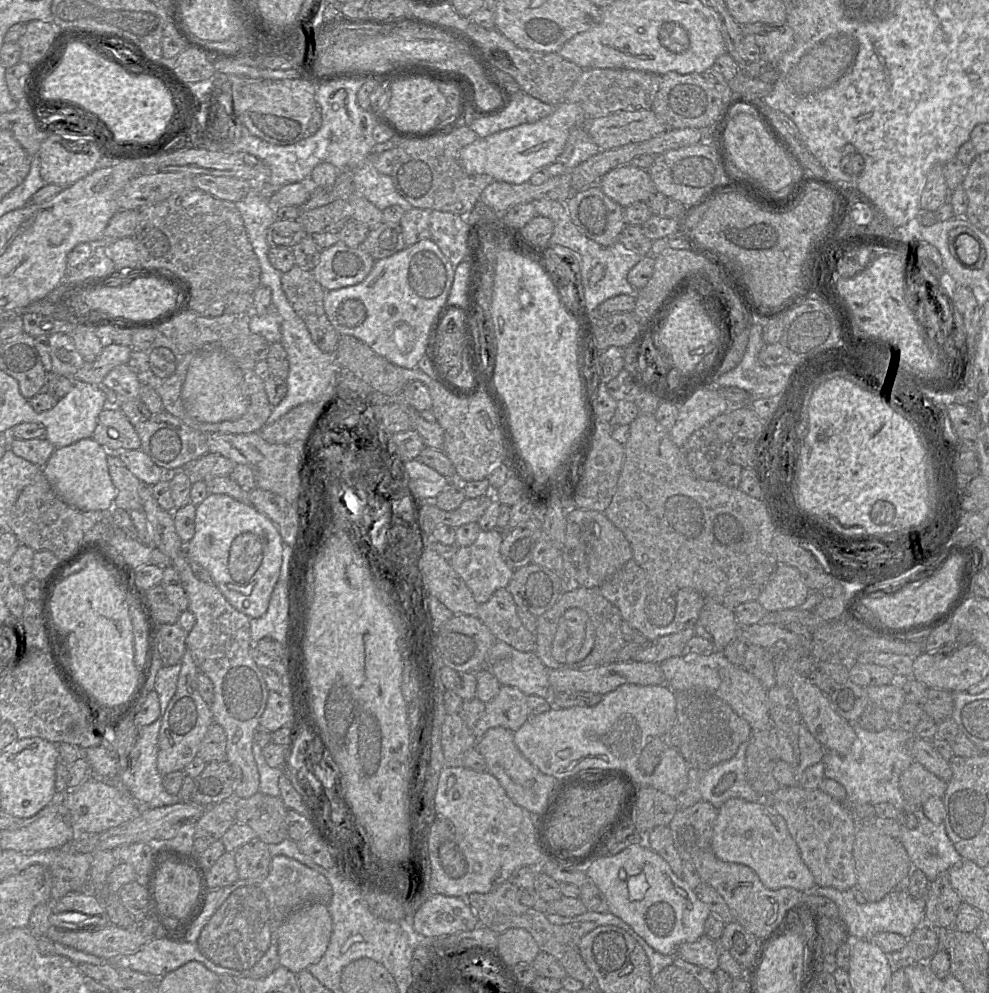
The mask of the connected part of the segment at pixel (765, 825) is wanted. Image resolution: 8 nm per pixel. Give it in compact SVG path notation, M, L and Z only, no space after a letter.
M741 798L727 800L719 809L713 825L710 850L721 861L744 864L759 877L762 884L770 890L791 887L802 892L811 892L815 881L808 867L803 862L798 846L790 835L784 818L771 804L763 800L748 802Z

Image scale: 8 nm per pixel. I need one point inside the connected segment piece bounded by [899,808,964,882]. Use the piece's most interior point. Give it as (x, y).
(930, 850)

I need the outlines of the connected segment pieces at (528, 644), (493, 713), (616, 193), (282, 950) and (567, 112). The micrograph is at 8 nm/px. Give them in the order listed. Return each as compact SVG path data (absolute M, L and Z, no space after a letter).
M507 588L497 590L487 602L480 604L476 616L489 628L497 641L504 642L521 652L534 652L535 634L522 624L518 617L517 605Z
M501 686L497 696L486 704L483 716L472 730L476 739L495 727L516 732L530 717L527 697L516 687Z
M631 164L610 170L596 184L623 208L635 202L646 202L656 192L648 170Z
M308 904L293 911L278 928L279 963L297 974L311 964L317 963L329 945L332 934L332 918L328 906Z
M561 101L555 106L554 111L533 123L524 123L518 126L496 132L485 138L478 138L473 143L460 150L460 164L469 175L487 174L494 180L510 184L529 182L531 176L540 168L547 168L556 162L557 157L563 152L570 131L574 127L583 127L587 116L582 107L576 103Z

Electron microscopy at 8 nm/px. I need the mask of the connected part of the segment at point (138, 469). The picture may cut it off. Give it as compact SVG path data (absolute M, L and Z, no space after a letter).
M141 448L137 450L121 449L110 453L116 453L129 471L147 486L153 486L171 474L157 466Z

